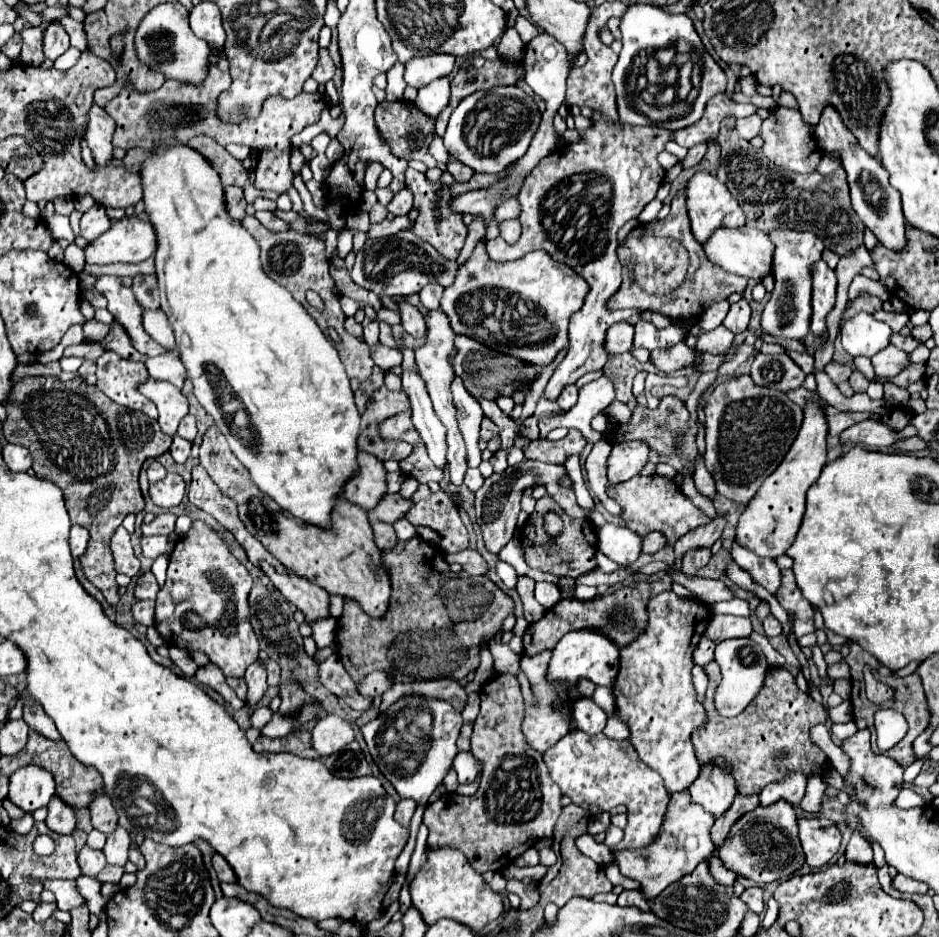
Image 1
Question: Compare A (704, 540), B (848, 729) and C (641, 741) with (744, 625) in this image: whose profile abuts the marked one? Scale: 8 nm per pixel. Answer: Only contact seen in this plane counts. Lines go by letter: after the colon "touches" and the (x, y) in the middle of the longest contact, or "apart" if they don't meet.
A: apart
B: apart
C: touches (707, 624)

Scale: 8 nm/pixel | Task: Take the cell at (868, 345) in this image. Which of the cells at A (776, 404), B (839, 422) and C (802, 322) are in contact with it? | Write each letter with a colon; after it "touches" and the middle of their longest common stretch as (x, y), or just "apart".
A: apart
B: apart
C: apart

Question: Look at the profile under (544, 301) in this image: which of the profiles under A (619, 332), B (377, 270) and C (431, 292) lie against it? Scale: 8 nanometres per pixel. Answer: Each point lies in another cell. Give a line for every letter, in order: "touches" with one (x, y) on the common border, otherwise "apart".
A: apart
B: touches (453, 280)
C: touches (441, 298)

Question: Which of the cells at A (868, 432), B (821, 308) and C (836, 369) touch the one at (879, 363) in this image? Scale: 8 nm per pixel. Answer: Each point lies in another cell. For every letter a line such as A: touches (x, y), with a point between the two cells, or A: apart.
A: apart
B: apart
C: apart

